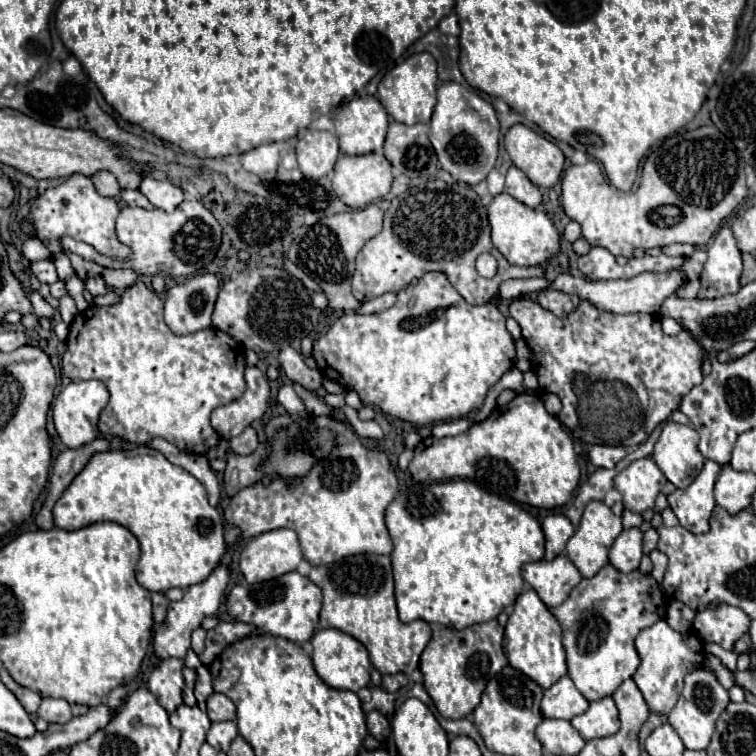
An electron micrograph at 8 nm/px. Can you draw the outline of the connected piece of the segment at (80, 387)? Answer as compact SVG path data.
M98 379L72 381L62 389L62 393L56 397L56 403L54 403L54 423L56 423L56 431L62 439L62 443L66 447L78 449L96 439L98 419L100 419L102 409L108 405L108 399L110 399L108 389Z

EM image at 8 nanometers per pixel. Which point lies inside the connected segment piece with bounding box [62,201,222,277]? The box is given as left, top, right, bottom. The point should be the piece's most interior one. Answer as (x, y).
(180, 243)

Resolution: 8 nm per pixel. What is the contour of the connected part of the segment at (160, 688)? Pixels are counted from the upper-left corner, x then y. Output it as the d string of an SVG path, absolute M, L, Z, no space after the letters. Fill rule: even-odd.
M164 659L150 675L148 689L156 695L158 703L168 713L172 713L178 705L182 705L182 689L184 689L182 669L184 667L186 665L182 659Z

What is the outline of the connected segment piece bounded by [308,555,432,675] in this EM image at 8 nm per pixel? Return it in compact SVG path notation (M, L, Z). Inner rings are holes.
M352 555L344 559L344 565L314 567L308 575L324 595L320 625L324 629L340 629L360 643L370 653L372 665L382 673L404 673L410 675L418 669L418 659L432 637L432 629L426 621L418 619L412 623L402 623L396 613L394 599L394 577L388 555Z

